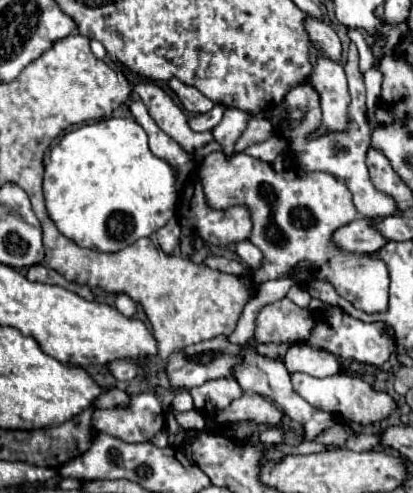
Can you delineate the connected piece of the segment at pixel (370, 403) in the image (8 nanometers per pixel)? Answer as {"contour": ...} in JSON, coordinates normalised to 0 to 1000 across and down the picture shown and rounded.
{"contour":[[[717,755],[717,759],[707,759],[707,783],[741,815],[751,815],[755,824],[765,824],[780,836],[814,844],[818,852],[828,848],[833,856],[862,856],[862,860],[891,864],[891,860],[935,852],[935,844],[949,844],[959,832],[959,815],[939,795],[906,791],[891,775],[881,775],[862,763],[847,763],[847,759],[833,759],[833,755],[794,763],[794,767],[760,767],[760,763]]]}

